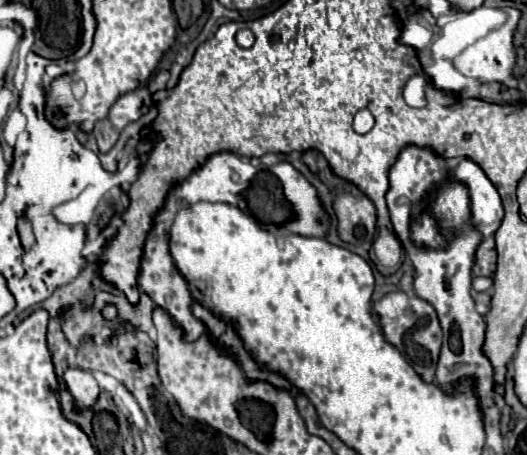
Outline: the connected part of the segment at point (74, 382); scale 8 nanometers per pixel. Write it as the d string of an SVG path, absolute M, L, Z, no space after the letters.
M78 367L66 369L64 371L64 381L66 381L70 393L76 399L76 407L88 407L88 403L96 401L98 393L100 393L100 387L98 387L96 379L86 369L78 369Z

